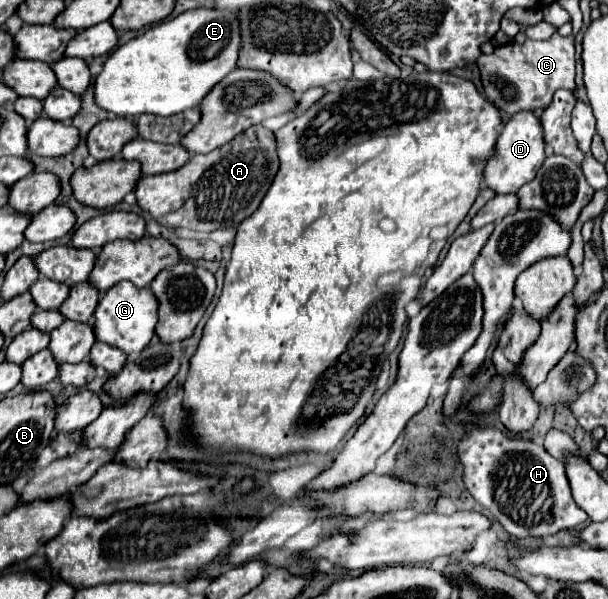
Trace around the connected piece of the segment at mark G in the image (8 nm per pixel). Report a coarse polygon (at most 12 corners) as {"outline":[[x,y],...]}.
{"outline":[[120,282],[102,294],[92,328],[124,354],[154,336],[158,300]]}

